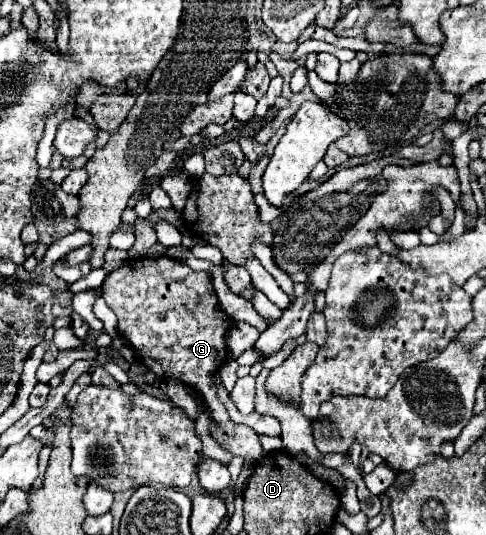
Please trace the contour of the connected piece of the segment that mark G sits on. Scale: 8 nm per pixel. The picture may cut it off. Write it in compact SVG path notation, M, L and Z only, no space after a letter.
M158 256L158 258L134 258L126 260L120 268L112 270L104 284L102 284L102 296L106 304L114 310L118 316L118 332L124 340L132 344L132 348L138 352L140 360L160 378L174 378L176 382L188 384L198 390L198 394L204 398L206 406L210 408L212 418L222 424L224 432L228 436L234 436L234 442L226 442L224 448L230 450L234 456L242 456L248 464L254 464L262 458L264 450L260 444L260 436L256 430L244 424L234 424L228 418L226 408L216 396L216 386L212 372L216 372L226 362L226 332L230 328L230 318L220 310L216 296L210 294L210 280L206 272L194 272L184 262Z

